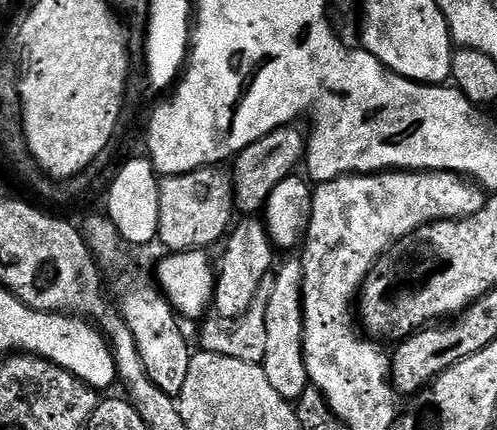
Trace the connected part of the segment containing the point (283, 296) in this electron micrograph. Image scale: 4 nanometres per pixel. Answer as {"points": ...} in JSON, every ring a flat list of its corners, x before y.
{"points":[[295,258,282,264,283,261,274,273,273,294,269,296,269,310,265,310,266,345,262,366,273,390,277,390,281,398,298,402,309,386,303,353,303,262]]}

